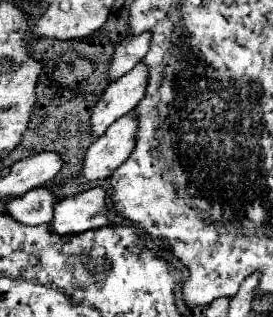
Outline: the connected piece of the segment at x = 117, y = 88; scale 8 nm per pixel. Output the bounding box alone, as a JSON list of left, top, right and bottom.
[92,62,148,136]

